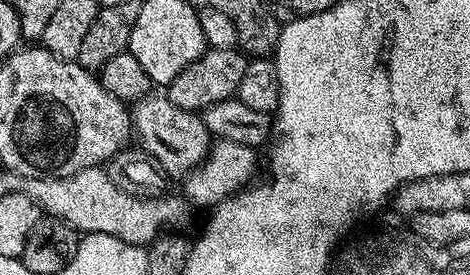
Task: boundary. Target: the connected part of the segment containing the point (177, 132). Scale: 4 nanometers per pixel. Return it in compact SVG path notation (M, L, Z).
M151 93L137 100L132 107L132 131L139 139L141 150L152 153L156 161L160 161L162 170L167 176L185 177L190 170L198 166L210 150L212 136L204 125L201 114L180 109L180 105L172 105L165 94Z

